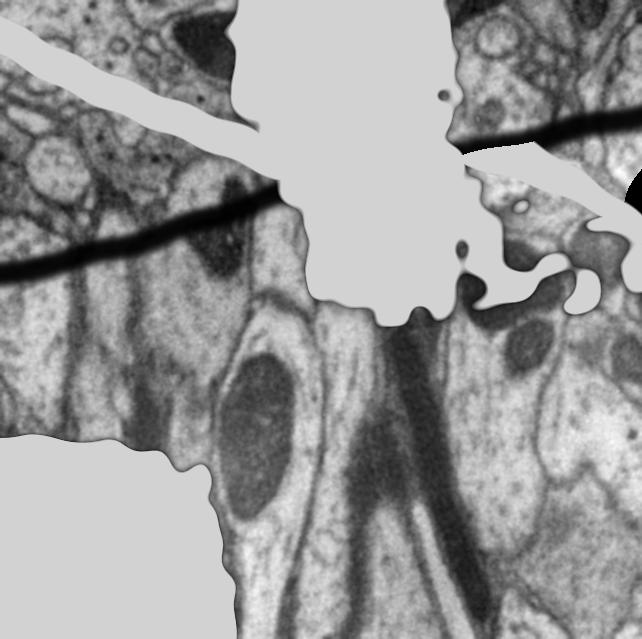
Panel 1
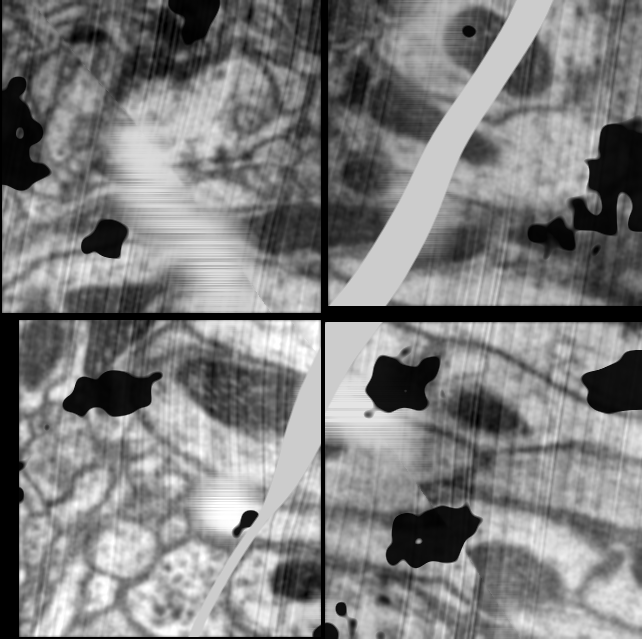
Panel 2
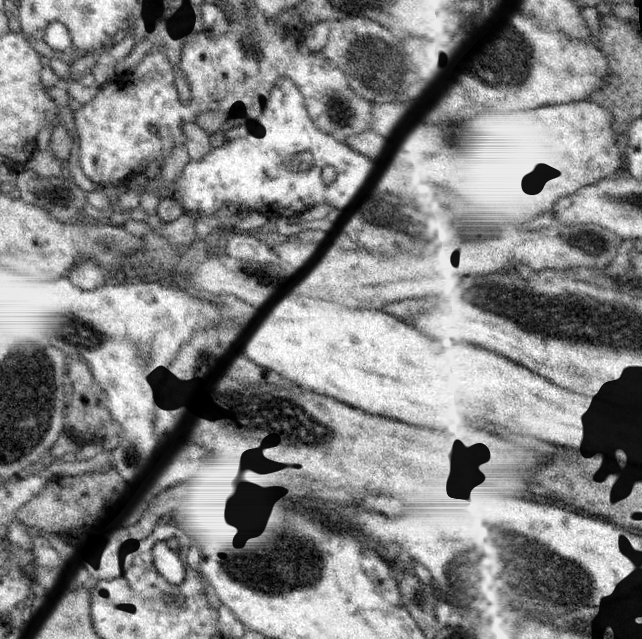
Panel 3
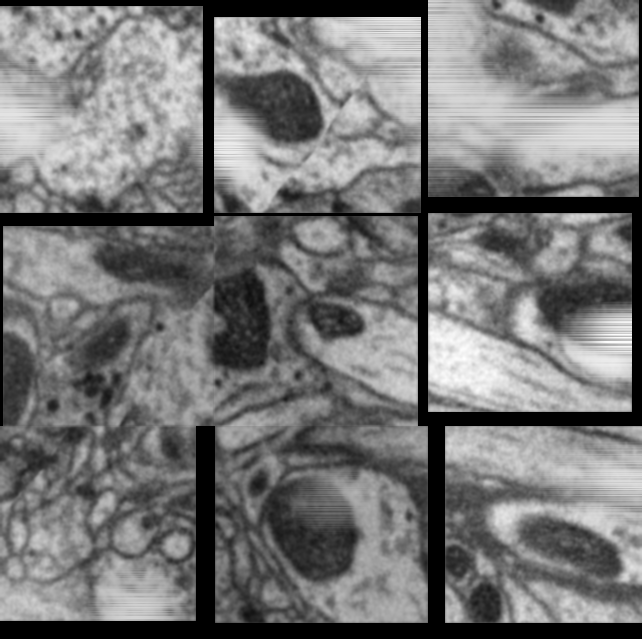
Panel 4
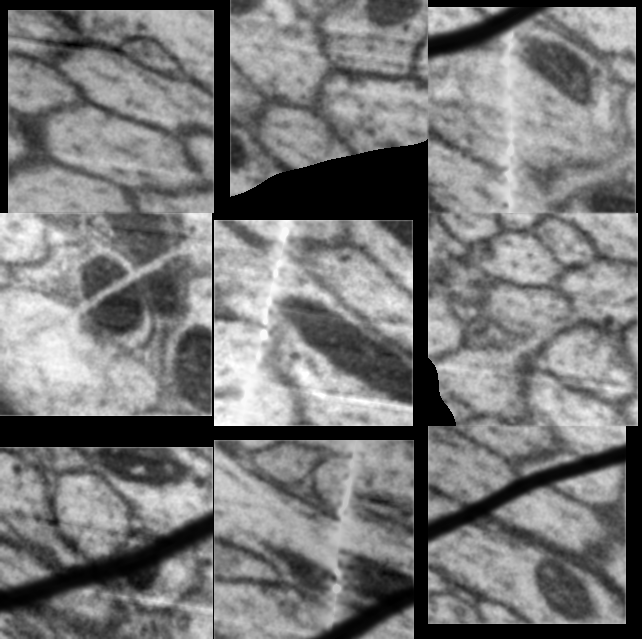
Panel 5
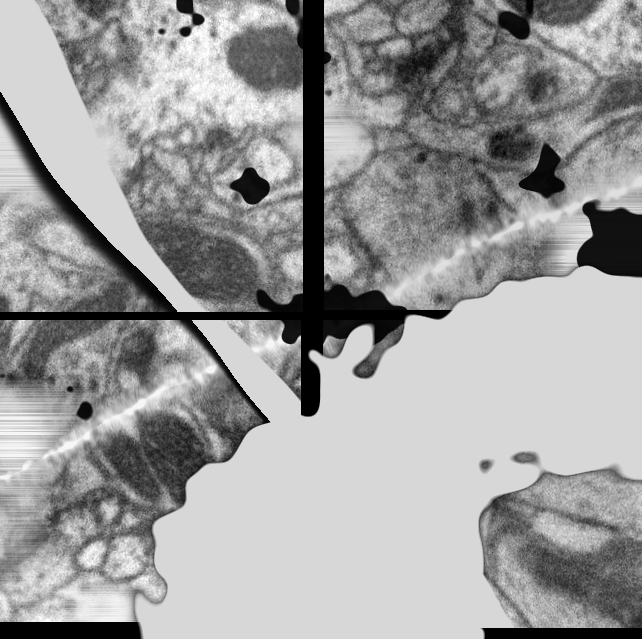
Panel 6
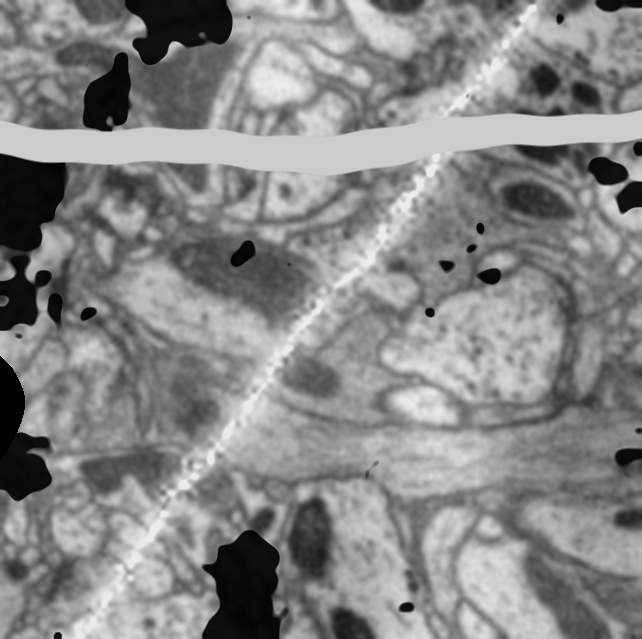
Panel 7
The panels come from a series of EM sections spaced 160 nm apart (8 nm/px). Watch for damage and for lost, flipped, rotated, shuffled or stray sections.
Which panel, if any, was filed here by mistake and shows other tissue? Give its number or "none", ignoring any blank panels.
5

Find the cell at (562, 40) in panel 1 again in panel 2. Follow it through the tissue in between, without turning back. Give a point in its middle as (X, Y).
(44, 80)

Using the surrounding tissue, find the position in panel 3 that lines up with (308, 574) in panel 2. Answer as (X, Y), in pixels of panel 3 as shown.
(255, 557)

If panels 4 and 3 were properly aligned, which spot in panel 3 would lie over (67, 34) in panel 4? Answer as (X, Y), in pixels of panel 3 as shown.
(102, 31)

